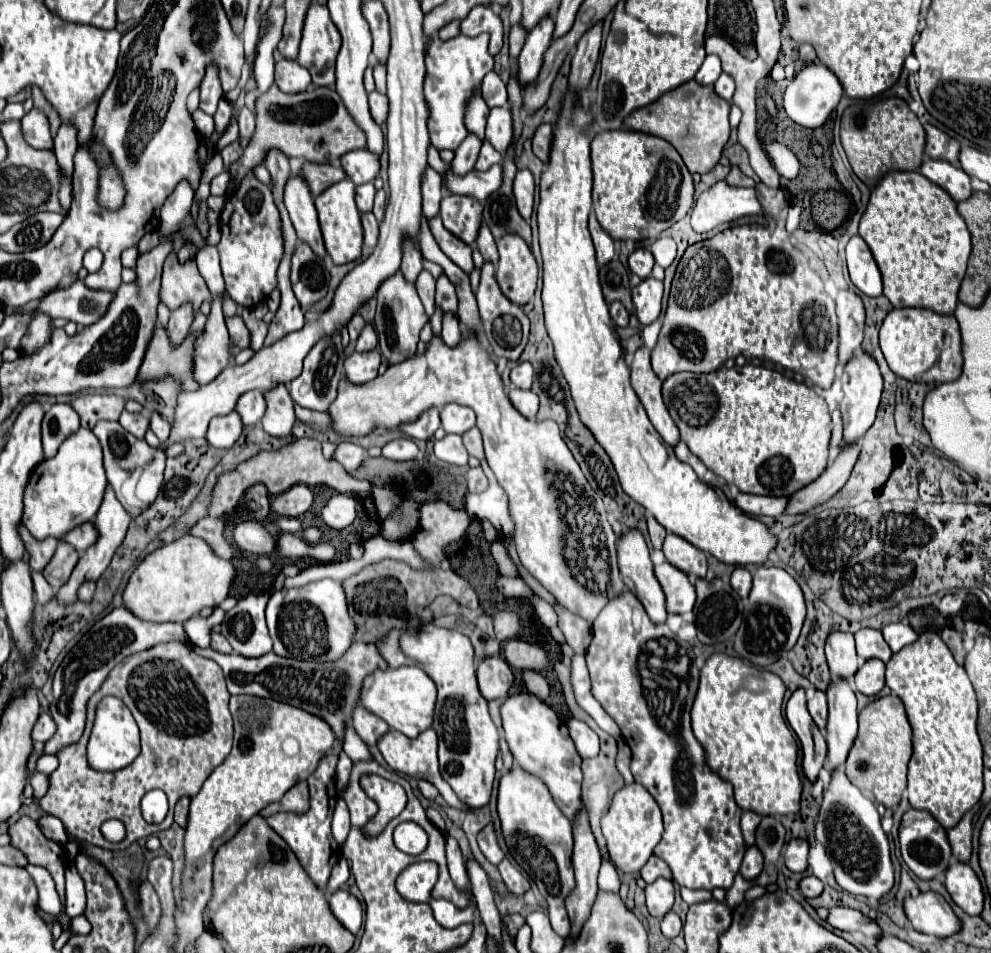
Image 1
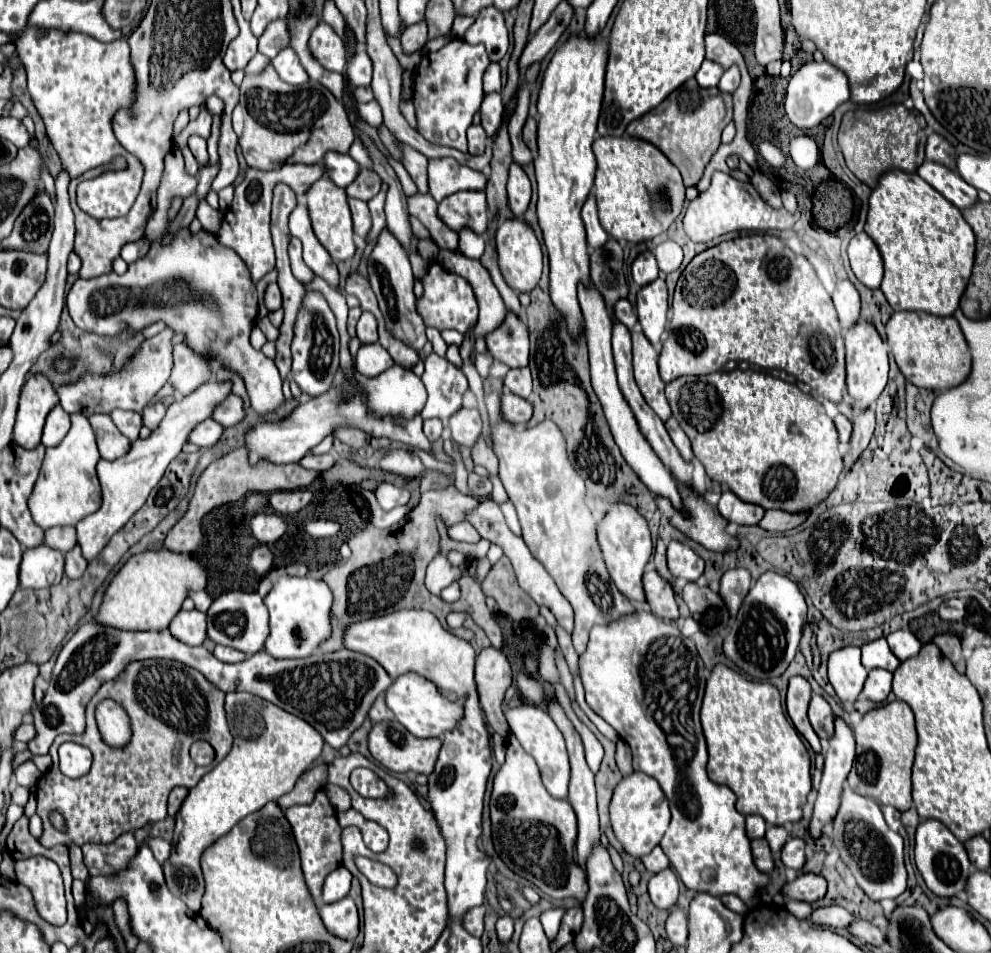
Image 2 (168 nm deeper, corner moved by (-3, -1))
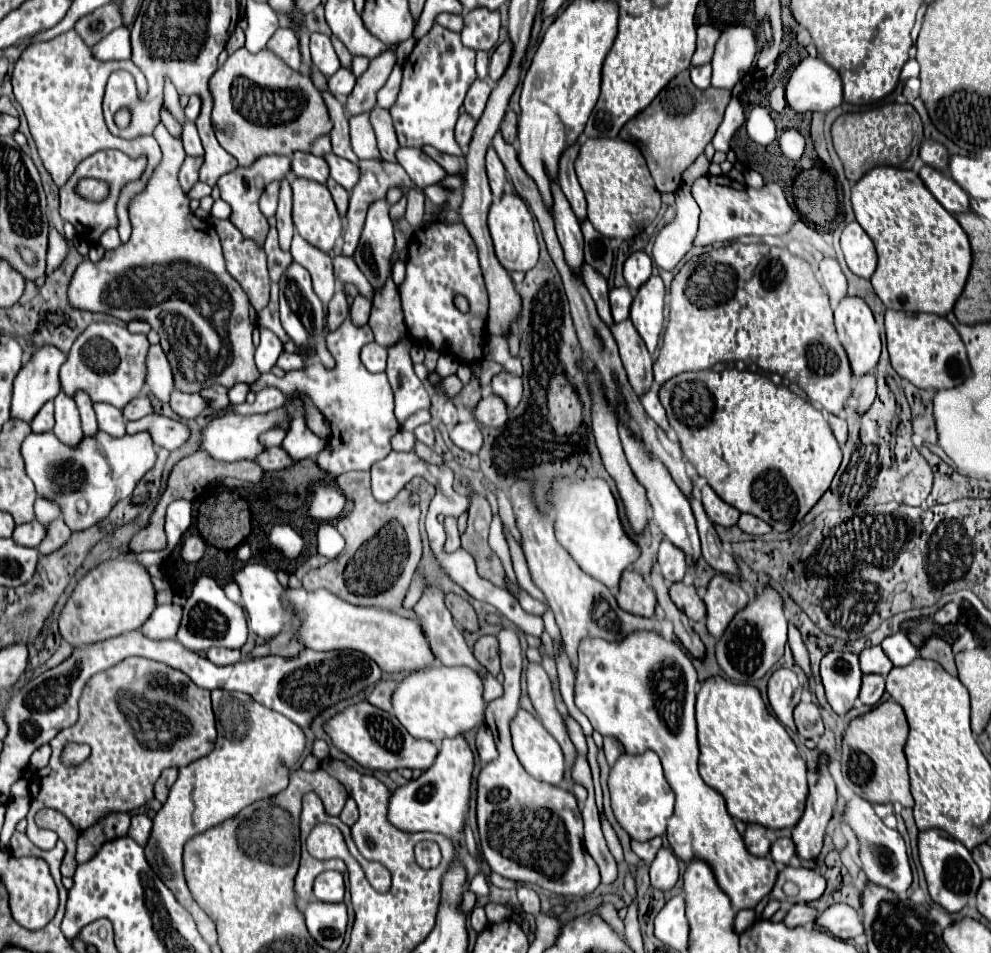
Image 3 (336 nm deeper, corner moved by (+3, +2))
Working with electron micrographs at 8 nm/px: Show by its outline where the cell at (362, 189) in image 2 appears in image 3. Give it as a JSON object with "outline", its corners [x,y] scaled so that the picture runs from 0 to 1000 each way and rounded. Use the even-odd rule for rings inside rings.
{"outline":[[[326,162],[326,168],[332,172],[332,185],[348,199],[354,199],[360,193],[360,183],[362,183],[360,172],[348,166],[342,166],[338,162]]]}

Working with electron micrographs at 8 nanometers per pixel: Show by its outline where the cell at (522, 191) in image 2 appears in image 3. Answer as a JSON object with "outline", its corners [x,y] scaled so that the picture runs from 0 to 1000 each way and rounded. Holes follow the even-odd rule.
{"outline":[[[493,155],[493,159],[489,162],[489,174],[491,174],[491,183],[493,183],[495,201],[504,210],[508,204],[508,193],[510,193],[512,185],[510,185],[510,176],[508,176],[508,172],[506,172],[506,168],[497,155]]]}

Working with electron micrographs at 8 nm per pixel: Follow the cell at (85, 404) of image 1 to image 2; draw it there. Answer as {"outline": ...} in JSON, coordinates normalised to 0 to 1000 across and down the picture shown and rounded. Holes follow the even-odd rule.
{"outline":[[[162,347],[154,356],[148,356],[142,362],[142,368],[138,375],[132,377],[132,381],[116,393],[102,396],[102,393],[86,393],[80,402],[76,404],[66,404],[58,408],[60,414],[60,425],[68,433],[82,433],[86,438],[92,438],[96,433],[112,433],[114,429],[130,429],[142,433],[148,423],[154,421],[156,412],[169,402],[173,393],[173,373],[175,373],[175,352],[177,347]]]}

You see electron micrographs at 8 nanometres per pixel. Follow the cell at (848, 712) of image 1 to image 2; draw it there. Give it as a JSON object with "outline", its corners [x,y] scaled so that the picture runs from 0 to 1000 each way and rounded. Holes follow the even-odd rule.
{"outline":[[[843,752],[843,769],[837,775],[837,786],[832,788],[832,807],[826,824],[816,874],[826,878],[830,866],[839,861],[847,849],[847,834],[851,822],[859,809],[863,796],[863,771],[851,752]]]}

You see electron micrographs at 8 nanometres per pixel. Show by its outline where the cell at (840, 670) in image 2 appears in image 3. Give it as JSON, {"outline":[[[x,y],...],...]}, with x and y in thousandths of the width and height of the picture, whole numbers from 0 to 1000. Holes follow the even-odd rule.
{"outline":[[[837,684],[828,693],[828,714],[832,730],[843,749],[855,749],[869,722],[867,690],[859,684]]]}

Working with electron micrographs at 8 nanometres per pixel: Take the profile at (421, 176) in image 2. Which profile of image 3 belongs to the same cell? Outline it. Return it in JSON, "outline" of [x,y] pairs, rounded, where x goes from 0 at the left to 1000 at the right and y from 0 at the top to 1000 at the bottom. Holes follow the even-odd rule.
{"outline":[[[378,111],[374,118],[372,118],[372,128],[376,132],[376,139],[380,143],[380,155],[382,155],[382,162],[386,168],[395,168],[399,170],[399,155],[403,155],[403,149],[401,149],[401,143],[399,143],[399,134],[395,130],[395,122],[393,122],[393,115],[384,113],[384,111]]]}

